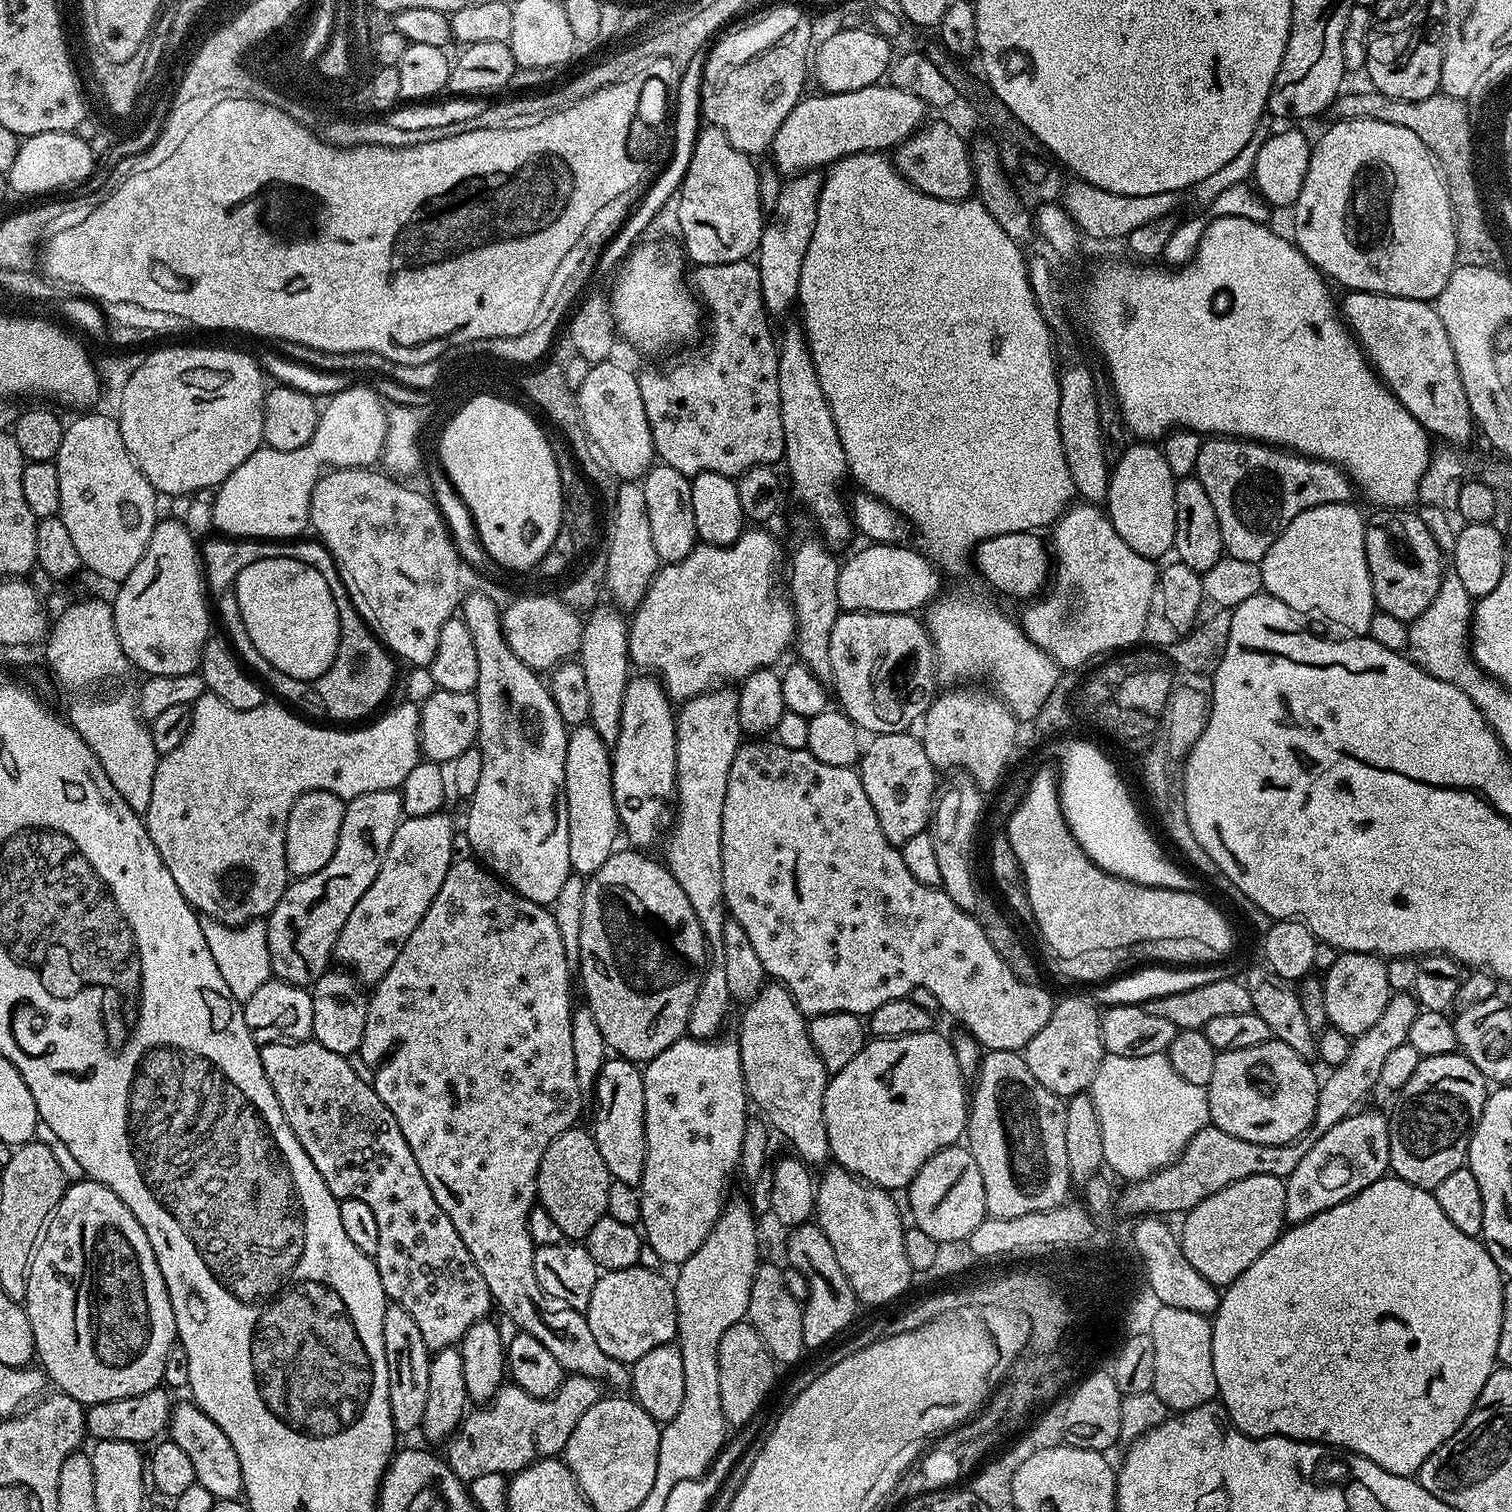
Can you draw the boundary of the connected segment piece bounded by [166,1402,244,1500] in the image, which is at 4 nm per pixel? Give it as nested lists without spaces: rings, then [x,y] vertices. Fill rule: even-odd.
[[[195,1402],[177,1403],[168,1420],[167,1435],[190,1458],[194,1466],[196,1483],[206,1486],[217,1500],[240,1500],[244,1494],[242,1468],[238,1466],[238,1454],[230,1446],[230,1438],[222,1434],[222,1426],[205,1414]]]

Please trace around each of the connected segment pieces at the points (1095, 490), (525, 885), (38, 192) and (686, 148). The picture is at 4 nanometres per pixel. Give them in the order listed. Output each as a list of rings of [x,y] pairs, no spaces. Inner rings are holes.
[[[1068,364],[1059,369],[1060,401],[1058,402],[1058,430],[1062,434],[1062,450],[1066,454],[1066,466],[1070,466],[1070,478],[1074,482],[1081,501],[1103,505],[1108,498],[1110,466],[1103,456],[1102,430],[1099,428],[1098,384],[1092,372],[1084,364]]]
[[[468,596],[462,600],[462,619],[470,630],[470,638],[474,638],[474,651],[478,654],[478,682],[474,689],[477,700],[478,726],[480,727],[478,747],[482,756],[482,772],[478,781],[477,789],[467,801],[468,804],[468,844],[477,852],[475,855],[495,875],[505,881],[509,888],[526,897],[530,902],[552,906],[562,891],[562,886],[566,884],[568,876],[573,875],[572,863],[570,862],[570,830],[568,829],[568,809],[564,807],[564,771],[566,770],[566,752],[569,736],[569,725],[565,724],[562,715],[559,714],[558,706],[552,697],[549,685],[539,680],[537,669],[526,666],[504,637],[504,626],[502,623],[502,612],[488,596]]]
[[[51,132],[50,134],[34,134],[27,138],[21,139],[20,149],[18,150],[18,158],[14,158],[14,166],[10,166],[10,170],[6,173],[8,177],[8,186],[13,193],[17,192],[20,196],[42,196],[38,198],[44,198],[47,192],[56,192],[59,188],[68,188],[71,184],[80,184],[88,175],[92,172],[92,167],[95,166],[96,160],[92,157],[93,145],[75,136],[74,132]]]
[[[704,50],[696,52],[687,70],[680,77],[678,92],[678,118],[675,122],[675,134],[672,135],[672,157],[665,168],[653,179],[652,183],[641,195],[637,206],[628,214],[622,227],[608,242],[601,253],[601,265],[604,267],[617,267],[632,251],[639,241],[638,236],[649,226],[666,202],[673,199],[679,191],[681,182],[684,180],[686,170],[689,169],[690,157],[696,145],[697,134],[700,129],[702,113],[700,110],[701,74],[704,72],[704,64],[707,53]],[[672,196],[672,197],[671,197]],[[638,238],[638,239],[637,239]]]

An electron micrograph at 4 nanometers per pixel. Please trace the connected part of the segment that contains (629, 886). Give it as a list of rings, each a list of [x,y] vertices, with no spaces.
[[[621,850],[613,851],[610,858],[606,858],[606,862],[602,862],[602,866],[598,866],[598,870],[592,873],[591,876],[587,877],[584,886],[584,905],[582,906],[582,918],[581,918],[581,966],[578,975],[578,980],[584,983],[584,992],[588,995],[588,1000],[586,1000],[586,1006],[594,1014],[594,1022],[598,1022],[598,1030],[602,1030],[602,1038],[606,1041],[609,1049],[617,1057],[631,1060],[633,1062],[647,1062],[654,1059],[658,1054],[662,1054],[662,1050],[666,1050],[666,1046],[670,1046],[674,1041],[681,1039],[688,1031],[688,1019],[690,1018],[690,1010],[694,1006],[694,998],[698,994],[700,989],[700,980],[704,977],[704,970],[708,967],[710,963],[710,949],[707,940],[704,939],[704,931],[702,926],[698,922],[698,914],[694,914],[694,906],[690,906],[690,898],[686,898],[686,890],[682,890],[682,886],[678,886],[678,882],[672,873],[668,871],[667,867],[663,863],[660,864],[656,860],[651,860],[648,854],[645,854],[640,850],[627,850],[628,852],[620,852]]]

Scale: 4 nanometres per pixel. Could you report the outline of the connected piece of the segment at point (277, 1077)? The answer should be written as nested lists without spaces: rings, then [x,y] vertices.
[[[316,1039],[261,1044],[259,1050],[262,1070],[278,1098],[282,1114],[326,1186],[337,1198],[353,1196],[374,1210],[374,1218],[378,1218],[378,1250],[374,1259],[389,1301],[403,1306],[410,1318],[418,1322],[422,1342],[433,1353],[459,1345],[466,1330],[489,1315],[494,1301],[478,1266],[474,1266],[474,1258],[470,1258],[458,1230],[454,1230],[454,1222],[434,1202],[434,1194],[430,1194],[430,1186],[426,1186],[426,1178],[418,1170],[398,1118],[390,1114],[371,1083],[352,1069],[349,1057],[326,1049]]]

